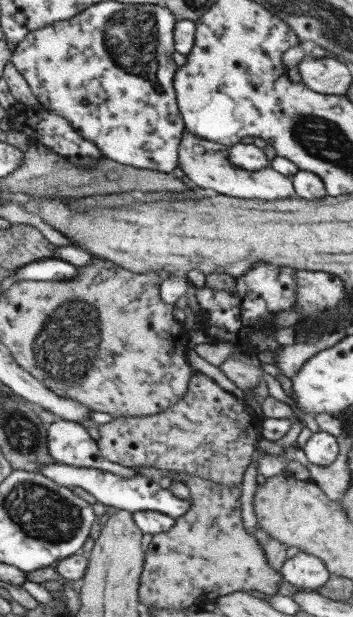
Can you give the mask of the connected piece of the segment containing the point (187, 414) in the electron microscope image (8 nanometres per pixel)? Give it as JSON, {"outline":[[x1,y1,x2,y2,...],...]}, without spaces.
{"outline":[[194,372,189,380,187,394,174,406,150,417,115,417,98,427,100,439,97,440,97,446,104,458,128,468,146,466,168,472,188,473,230,487,243,482,246,469,256,455,263,431,262,419,247,411,244,399,222,389,207,375]]}

